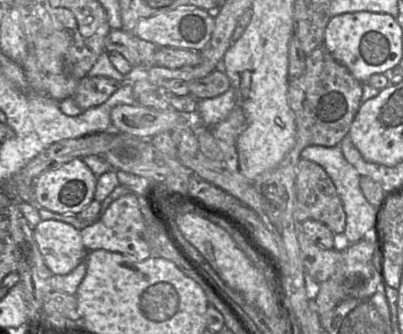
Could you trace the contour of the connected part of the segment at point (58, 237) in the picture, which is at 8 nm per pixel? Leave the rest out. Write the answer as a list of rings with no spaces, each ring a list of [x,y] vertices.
[[[42,220],[33,228],[34,239],[46,266],[54,275],[66,275],[85,261],[88,250],[82,242],[80,230],[58,220]]]

